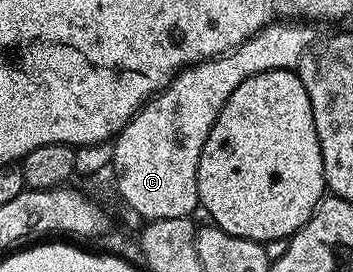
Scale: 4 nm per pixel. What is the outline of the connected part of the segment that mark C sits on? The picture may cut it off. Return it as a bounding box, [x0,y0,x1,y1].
[111,20,315,220]

